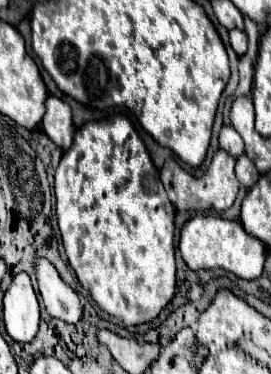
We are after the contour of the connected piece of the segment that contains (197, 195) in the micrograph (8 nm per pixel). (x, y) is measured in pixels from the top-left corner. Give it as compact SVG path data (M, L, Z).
M218 150L214 154L208 172L200 178L186 172L174 158L166 160L164 168L160 170L160 178L166 188L168 198L176 206L176 210L218 210L218 212L228 210L234 204L234 198L240 188L238 178L234 174L234 158L228 156L228 152L224 152L224 150Z

